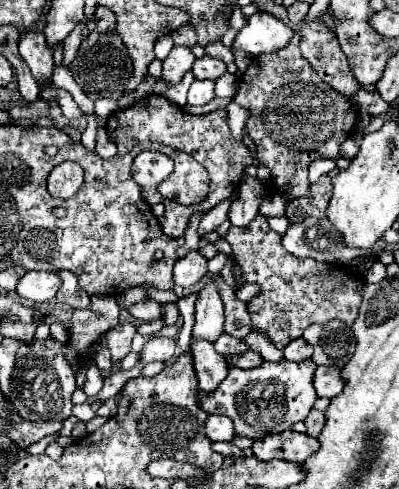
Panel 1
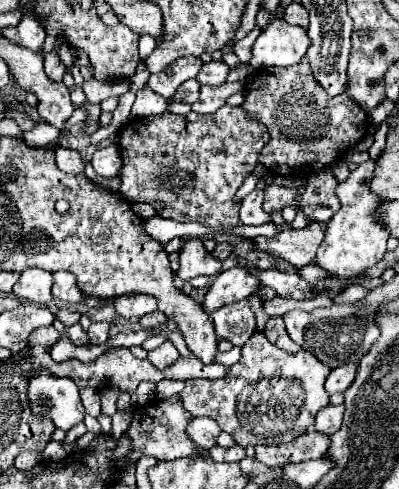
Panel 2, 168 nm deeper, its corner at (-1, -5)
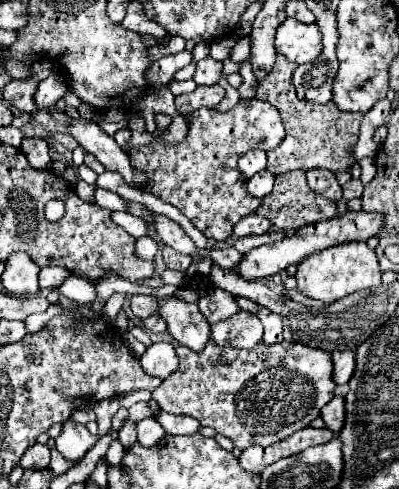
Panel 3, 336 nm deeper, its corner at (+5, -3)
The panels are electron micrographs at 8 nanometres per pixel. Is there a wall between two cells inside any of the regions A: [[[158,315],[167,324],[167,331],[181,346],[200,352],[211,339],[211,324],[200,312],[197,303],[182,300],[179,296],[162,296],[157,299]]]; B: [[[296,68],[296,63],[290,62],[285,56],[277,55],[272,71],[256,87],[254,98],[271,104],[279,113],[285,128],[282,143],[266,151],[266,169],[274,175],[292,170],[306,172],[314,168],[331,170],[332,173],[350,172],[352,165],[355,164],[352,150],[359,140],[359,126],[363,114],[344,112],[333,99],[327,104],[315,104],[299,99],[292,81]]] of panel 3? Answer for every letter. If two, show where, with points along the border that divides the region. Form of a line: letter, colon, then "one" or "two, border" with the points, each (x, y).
A: one
B: one

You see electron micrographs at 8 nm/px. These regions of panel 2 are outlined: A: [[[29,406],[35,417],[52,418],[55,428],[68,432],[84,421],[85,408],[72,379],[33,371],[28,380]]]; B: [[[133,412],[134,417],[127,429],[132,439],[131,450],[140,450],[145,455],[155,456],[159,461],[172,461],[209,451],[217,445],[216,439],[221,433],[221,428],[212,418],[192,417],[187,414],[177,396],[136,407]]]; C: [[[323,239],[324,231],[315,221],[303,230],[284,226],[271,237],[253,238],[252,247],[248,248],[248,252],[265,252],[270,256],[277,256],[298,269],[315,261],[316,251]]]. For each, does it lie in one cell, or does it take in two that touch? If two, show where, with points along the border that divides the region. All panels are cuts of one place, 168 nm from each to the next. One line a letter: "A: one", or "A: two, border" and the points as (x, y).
A: one
B: two, border (193, 417), (185, 426), (185, 433), (202, 451)
C: one

